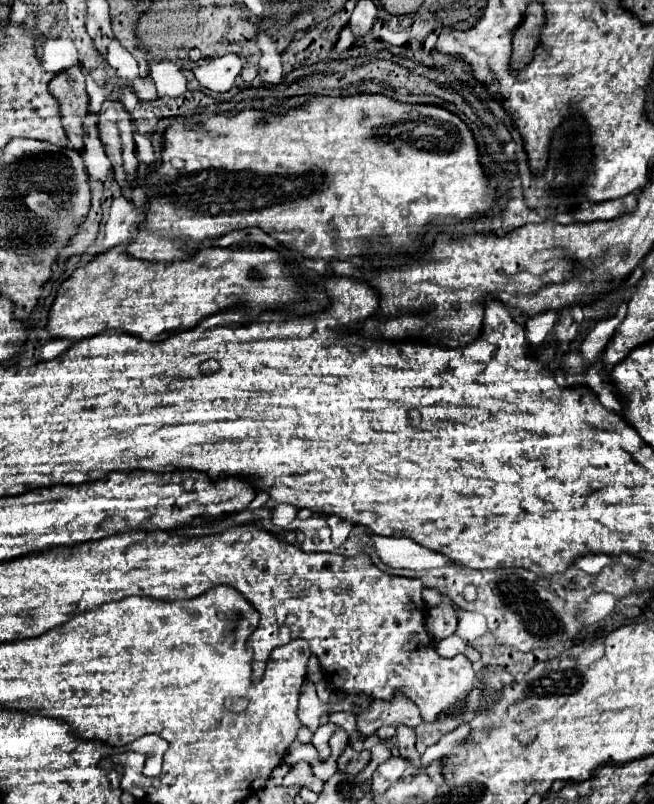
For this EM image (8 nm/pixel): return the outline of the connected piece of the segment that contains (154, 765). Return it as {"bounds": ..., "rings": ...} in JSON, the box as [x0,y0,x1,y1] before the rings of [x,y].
{"bounds":[126,734,169,777],"rings":[[[157,734],[142,736],[126,747],[126,750],[147,754],[144,775],[148,777],[156,777],[161,773],[163,758],[168,749],[169,743]]]}

